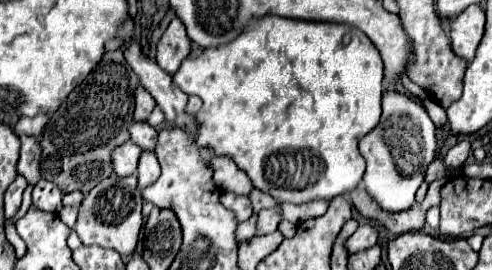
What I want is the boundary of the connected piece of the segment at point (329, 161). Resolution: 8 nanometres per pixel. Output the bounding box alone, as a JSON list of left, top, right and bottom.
[174,16,384,204]

